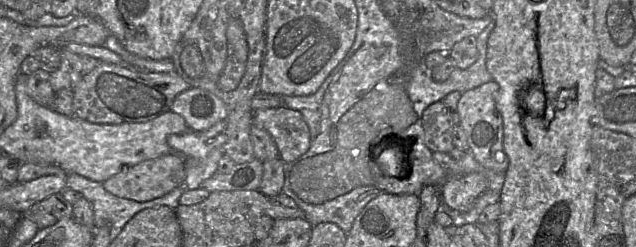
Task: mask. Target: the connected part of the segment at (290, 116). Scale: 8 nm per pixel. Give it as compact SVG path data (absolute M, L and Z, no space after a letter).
M284 105L258 109L253 112L253 124L273 137L285 163L299 158L310 147L309 127L298 110Z

